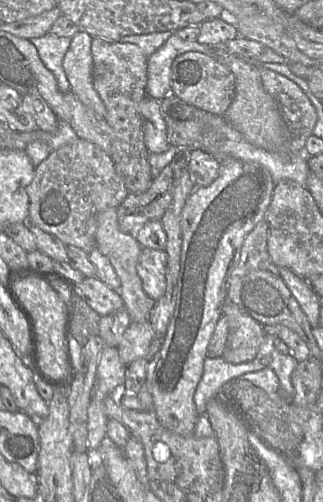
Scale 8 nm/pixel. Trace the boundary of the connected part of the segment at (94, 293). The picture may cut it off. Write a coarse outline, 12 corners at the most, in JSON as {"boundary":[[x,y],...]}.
{"boundary":[[97,276],[75,283],[77,296],[100,316],[125,307],[119,291]]}

